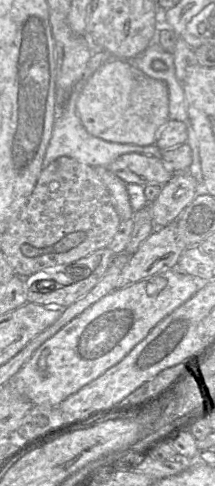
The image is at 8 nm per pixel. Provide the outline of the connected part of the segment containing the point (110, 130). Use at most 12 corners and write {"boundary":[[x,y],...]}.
{"boundary":[[123,59],[86,81],[76,103],[89,134],[156,143],[169,93]]}

